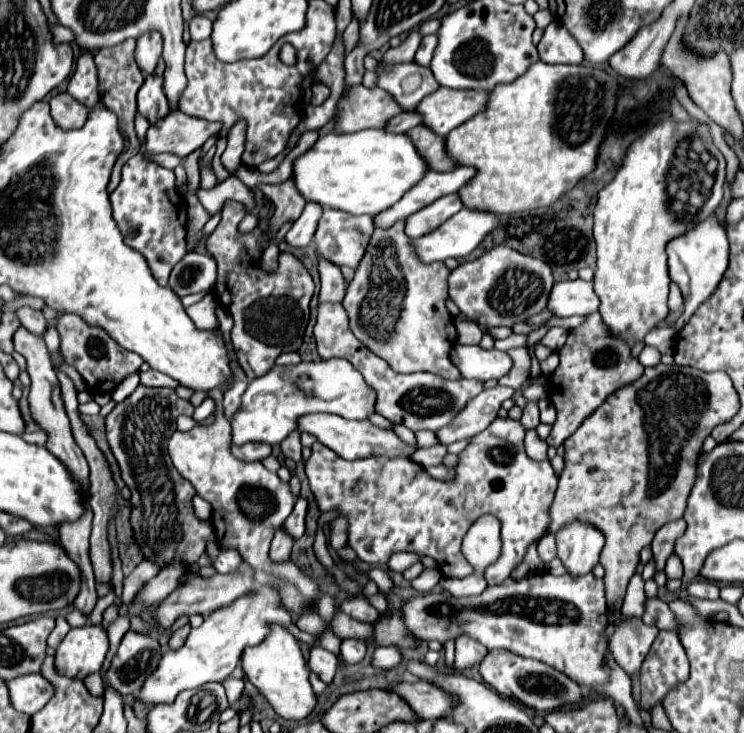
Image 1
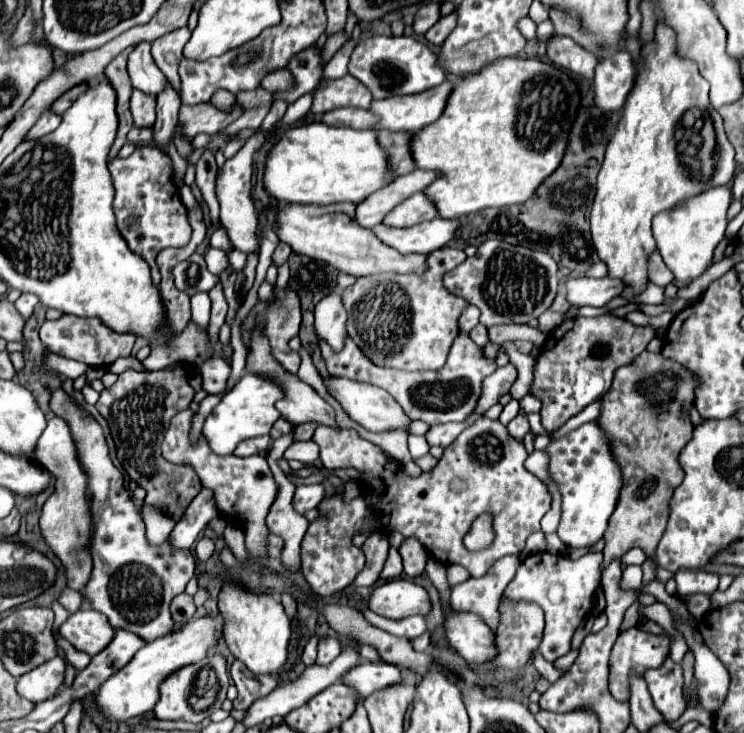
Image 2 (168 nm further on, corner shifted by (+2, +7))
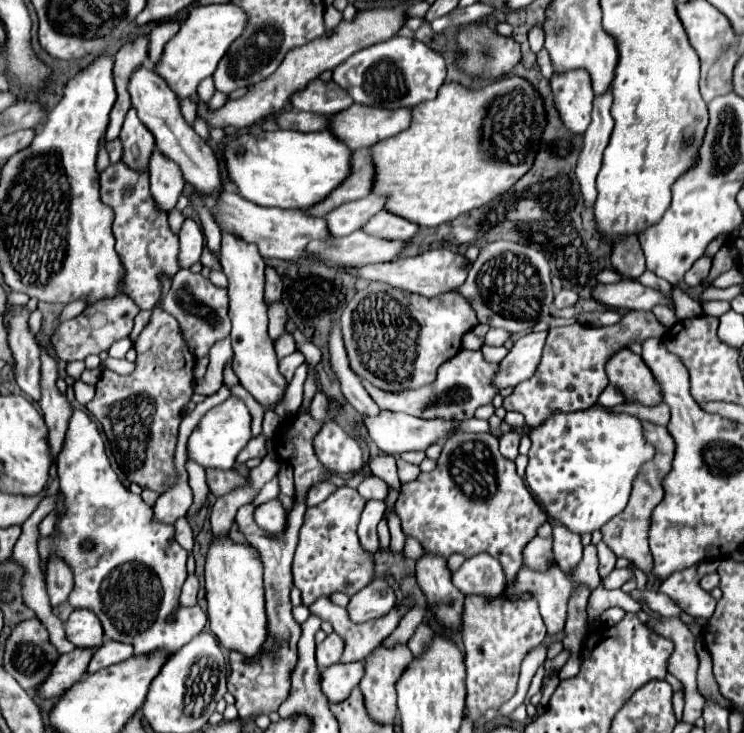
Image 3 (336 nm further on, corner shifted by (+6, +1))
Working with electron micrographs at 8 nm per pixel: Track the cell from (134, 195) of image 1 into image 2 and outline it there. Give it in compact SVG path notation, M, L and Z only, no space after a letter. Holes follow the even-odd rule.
M136 148L136 152L128 158L110 160L108 170L116 188L114 214L118 220L118 230L128 242L128 246L150 264L152 282L158 286L158 252L168 246L180 248L188 244L192 236L192 228L188 224L188 210L180 200L178 186L172 182L172 158L156 148Z

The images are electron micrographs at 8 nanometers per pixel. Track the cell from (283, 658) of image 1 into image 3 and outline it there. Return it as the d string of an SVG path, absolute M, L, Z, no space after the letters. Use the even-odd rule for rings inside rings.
M228 534L212 538L204 566L210 630L222 648L236 650L246 658L254 658L266 640L262 572L264 564L260 560L260 552L254 546L238 544Z

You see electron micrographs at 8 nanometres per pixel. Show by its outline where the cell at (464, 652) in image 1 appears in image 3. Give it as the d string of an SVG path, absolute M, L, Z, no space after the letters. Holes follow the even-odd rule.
M476 554L472 558L466 558L466 562L452 574L452 582L466 596L470 594L498 596L506 588L502 566L490 554Z

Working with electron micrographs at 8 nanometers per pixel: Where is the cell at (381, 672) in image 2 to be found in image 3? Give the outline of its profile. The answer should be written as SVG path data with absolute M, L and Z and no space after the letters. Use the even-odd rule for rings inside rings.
M362 662L334 664L320 670L320 690L330 702L342 702L362 678Z

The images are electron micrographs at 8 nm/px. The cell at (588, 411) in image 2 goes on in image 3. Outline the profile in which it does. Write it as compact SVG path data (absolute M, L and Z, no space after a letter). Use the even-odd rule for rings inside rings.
M608 384L604 390L602 390L602 394L600 394L600 398L598 398L598 404L602 404L602 406L618 406L618 404L622 404L626 398L612 386L612 384Z

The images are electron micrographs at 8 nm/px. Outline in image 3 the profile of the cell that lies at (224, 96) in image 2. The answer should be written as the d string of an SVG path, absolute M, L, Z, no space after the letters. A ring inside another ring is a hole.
M206 78L206 80L202 80L198 84L198 96L202 98L202 102L208 102L214 92L216 92L216 88L214 88L214 80L212 78Z

